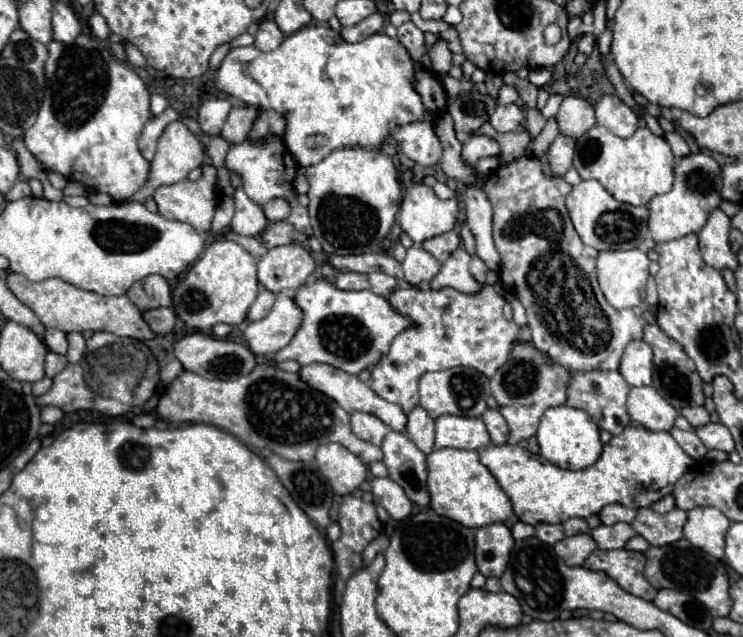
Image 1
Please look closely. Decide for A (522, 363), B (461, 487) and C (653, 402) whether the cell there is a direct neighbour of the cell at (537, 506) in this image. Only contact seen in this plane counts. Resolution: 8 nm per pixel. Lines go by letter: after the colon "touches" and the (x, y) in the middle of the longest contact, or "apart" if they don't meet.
A: touches (515, 443)
B: touches (498, 483)
C: touches (655, 430)

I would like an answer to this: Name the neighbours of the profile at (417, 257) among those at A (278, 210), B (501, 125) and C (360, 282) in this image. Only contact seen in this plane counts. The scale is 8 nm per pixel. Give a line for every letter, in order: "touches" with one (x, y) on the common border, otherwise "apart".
A: apart
B: apart
C: apart

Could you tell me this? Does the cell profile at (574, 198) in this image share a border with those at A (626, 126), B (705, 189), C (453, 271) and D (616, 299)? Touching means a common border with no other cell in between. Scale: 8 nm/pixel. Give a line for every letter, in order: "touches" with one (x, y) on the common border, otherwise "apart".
A: apart
B: touches (647, 222)
C: apart
D: touches (623, 249)

